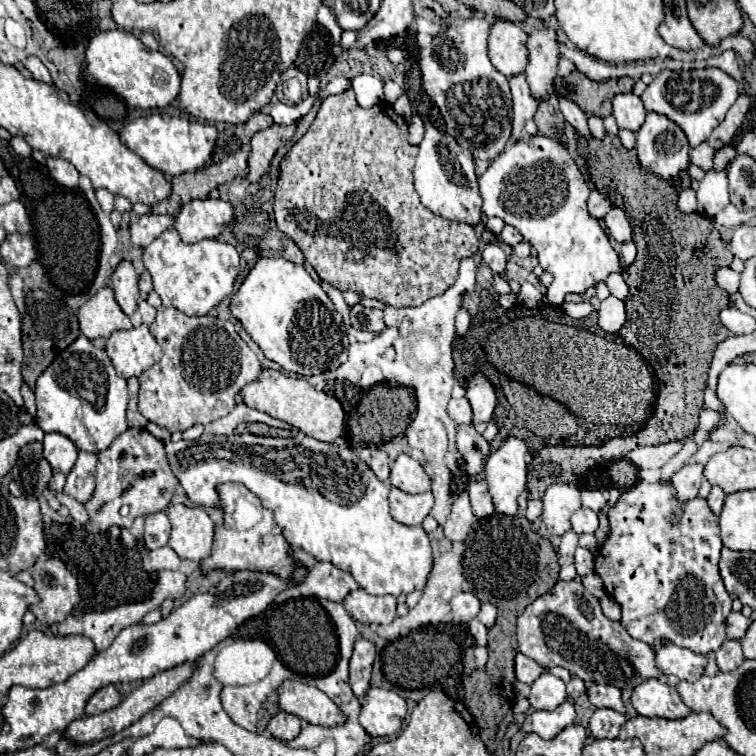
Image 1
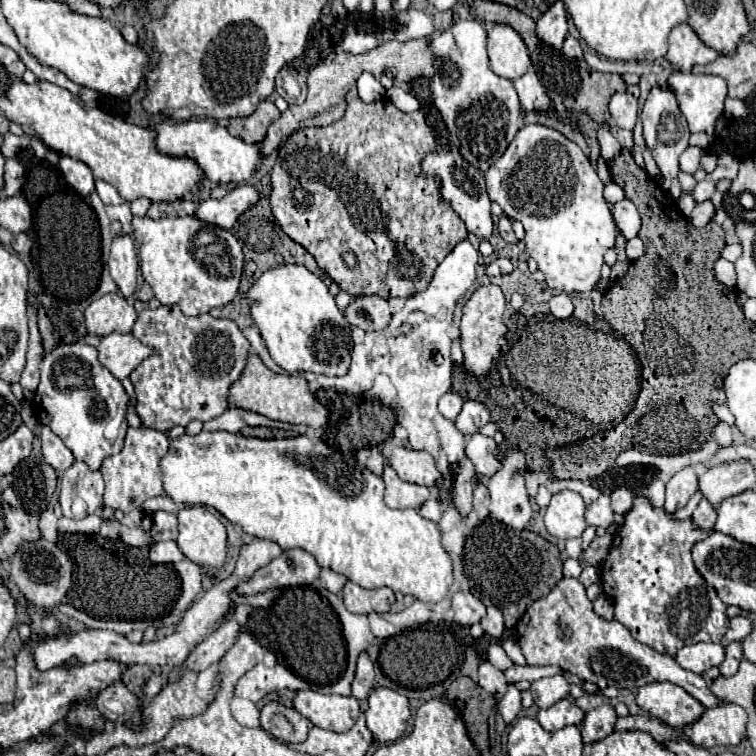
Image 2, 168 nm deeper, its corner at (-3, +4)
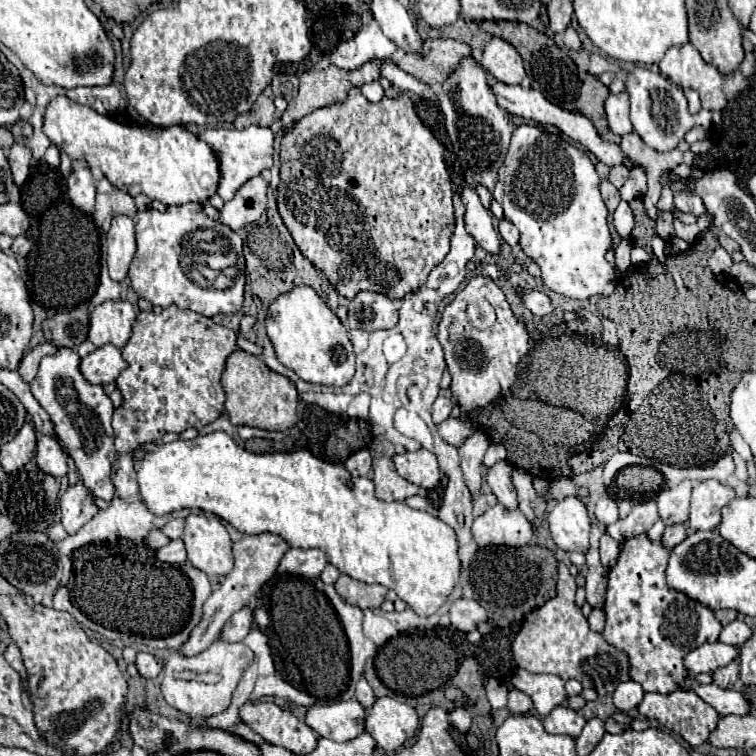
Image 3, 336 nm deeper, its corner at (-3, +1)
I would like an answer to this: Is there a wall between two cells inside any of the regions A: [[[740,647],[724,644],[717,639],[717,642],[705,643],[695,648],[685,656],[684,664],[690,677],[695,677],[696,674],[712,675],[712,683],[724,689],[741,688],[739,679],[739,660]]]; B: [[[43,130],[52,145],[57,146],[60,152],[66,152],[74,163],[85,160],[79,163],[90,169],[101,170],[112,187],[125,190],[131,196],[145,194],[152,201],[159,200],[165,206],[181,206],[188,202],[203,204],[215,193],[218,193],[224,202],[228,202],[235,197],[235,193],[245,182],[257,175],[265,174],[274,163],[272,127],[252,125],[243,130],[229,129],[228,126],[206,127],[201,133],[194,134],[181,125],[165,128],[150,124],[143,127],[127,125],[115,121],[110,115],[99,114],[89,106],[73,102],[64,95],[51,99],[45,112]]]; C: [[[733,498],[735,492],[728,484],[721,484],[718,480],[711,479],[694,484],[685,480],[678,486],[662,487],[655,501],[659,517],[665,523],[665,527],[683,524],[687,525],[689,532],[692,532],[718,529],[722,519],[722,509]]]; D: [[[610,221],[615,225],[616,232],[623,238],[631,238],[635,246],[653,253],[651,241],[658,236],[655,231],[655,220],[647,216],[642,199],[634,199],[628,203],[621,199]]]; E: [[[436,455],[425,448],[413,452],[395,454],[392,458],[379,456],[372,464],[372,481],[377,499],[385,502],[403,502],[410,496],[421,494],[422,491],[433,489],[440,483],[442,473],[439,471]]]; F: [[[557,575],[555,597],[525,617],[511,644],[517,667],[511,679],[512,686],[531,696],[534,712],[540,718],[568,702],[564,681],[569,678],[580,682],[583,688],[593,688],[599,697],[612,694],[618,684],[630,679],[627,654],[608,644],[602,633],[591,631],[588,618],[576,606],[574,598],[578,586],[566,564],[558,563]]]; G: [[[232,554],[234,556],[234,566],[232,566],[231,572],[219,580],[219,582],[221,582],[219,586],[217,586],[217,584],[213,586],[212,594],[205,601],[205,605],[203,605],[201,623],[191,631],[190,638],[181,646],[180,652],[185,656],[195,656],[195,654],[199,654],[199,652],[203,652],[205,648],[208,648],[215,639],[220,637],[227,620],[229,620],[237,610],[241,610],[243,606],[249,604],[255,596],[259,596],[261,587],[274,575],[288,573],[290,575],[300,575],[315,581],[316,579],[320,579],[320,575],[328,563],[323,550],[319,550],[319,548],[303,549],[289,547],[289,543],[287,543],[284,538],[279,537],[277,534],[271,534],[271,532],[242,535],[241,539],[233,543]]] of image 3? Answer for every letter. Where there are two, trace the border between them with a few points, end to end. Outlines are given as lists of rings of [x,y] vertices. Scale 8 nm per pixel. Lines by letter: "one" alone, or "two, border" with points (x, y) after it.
A: two, border (737, 659), (735, 658), (726, 665), (719, 667), (712, 675)
B: two, border (198, 134), (217, 156), (220, 173), (217, 187), (218, 192)
C: two, border (693, 484), (689, 499), (687, 524)
D: two, border (630, 203), (629, 207), (633, 214), (633, 227), (630, 231), (630, 237)
E: two, border (392, 458), (396, 471), (422, 490)
F: two, border (517, 668), (533, 673), (553, 673), (564, 680)
G: two, border (290, 547), (278, 563), (278, 573)

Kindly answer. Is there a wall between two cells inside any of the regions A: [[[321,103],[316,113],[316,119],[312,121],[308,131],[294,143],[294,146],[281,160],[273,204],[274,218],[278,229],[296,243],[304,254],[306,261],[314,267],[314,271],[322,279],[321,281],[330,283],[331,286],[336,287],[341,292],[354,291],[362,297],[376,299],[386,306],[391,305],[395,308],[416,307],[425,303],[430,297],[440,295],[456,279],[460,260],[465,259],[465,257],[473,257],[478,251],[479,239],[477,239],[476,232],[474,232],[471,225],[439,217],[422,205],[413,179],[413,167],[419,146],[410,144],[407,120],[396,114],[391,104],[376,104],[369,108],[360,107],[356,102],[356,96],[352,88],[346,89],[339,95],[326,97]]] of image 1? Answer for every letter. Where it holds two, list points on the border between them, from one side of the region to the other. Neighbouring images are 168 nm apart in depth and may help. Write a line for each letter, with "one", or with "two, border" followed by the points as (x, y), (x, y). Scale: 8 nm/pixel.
A: one

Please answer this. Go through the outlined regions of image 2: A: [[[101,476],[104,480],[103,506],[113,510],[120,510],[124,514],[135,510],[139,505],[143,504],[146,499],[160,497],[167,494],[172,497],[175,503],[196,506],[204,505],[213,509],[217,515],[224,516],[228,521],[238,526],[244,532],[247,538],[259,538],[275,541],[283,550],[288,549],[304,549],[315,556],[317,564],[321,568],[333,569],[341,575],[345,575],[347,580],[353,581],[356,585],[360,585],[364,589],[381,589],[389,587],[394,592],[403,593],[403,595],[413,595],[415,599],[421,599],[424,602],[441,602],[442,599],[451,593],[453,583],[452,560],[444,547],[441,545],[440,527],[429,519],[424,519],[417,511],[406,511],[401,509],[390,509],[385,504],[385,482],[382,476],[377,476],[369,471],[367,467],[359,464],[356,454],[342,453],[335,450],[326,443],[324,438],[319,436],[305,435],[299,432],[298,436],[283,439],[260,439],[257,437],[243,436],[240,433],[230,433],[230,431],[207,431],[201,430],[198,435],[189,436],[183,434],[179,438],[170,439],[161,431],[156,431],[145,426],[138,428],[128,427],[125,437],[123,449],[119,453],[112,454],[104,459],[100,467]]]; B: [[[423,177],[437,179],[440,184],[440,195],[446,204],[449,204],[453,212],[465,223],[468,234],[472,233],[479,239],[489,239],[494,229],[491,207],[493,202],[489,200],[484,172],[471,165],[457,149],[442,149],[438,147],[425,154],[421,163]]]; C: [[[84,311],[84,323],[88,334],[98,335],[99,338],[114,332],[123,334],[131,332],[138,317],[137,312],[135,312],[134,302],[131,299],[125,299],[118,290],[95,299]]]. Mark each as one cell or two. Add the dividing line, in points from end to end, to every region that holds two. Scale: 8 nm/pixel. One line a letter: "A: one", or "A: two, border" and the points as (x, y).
A: two, border (170, 439), (167, 451), (159, 461), (159, 470), (162, 473), (162, 488), (165, 493)
B: one
C: one

